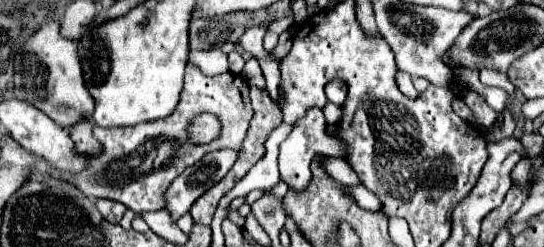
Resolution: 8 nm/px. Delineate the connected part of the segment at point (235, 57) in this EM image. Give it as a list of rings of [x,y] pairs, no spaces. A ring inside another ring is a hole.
[[[233,51],[228,54],[228,62],[230,72],[234,75],[241,75],[243,67],[245,65],[245,60],[237,51]]]

